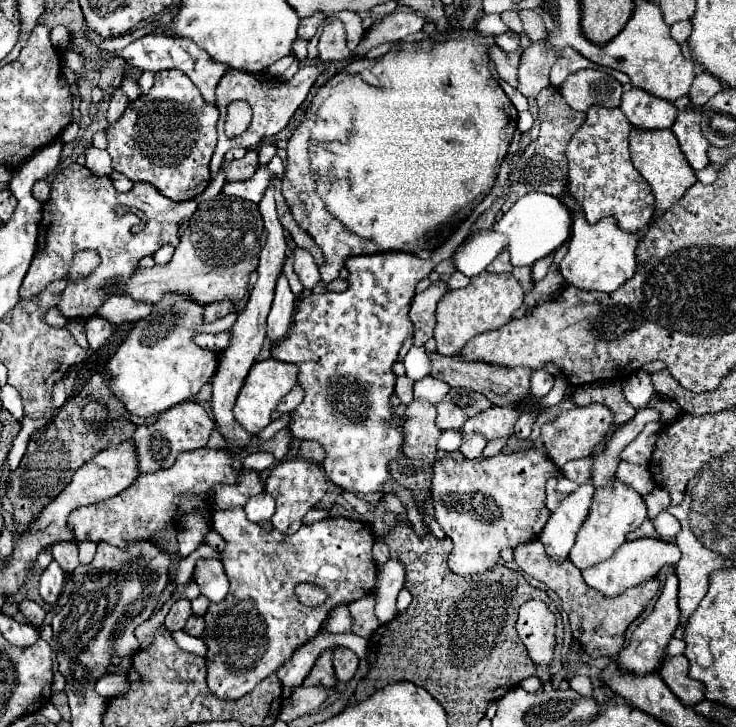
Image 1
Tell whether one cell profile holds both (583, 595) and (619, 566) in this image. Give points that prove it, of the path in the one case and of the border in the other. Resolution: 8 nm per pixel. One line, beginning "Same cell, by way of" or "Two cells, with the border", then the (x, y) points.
Two cells, with the border (582, 571), (583, 580), (591, 588), (610, 597), (618, 596), (627, 588), (635, 587), (641, 582), (657, 577)

